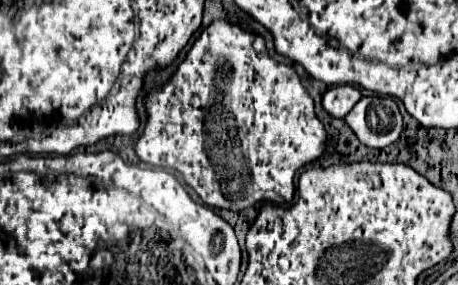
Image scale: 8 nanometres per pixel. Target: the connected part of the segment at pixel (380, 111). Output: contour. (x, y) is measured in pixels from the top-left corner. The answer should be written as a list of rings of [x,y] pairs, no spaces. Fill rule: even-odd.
[[[363,96],[345,120],[365,146],[377,150],[395,144],[403,132],[403,116],[389,96]]]

